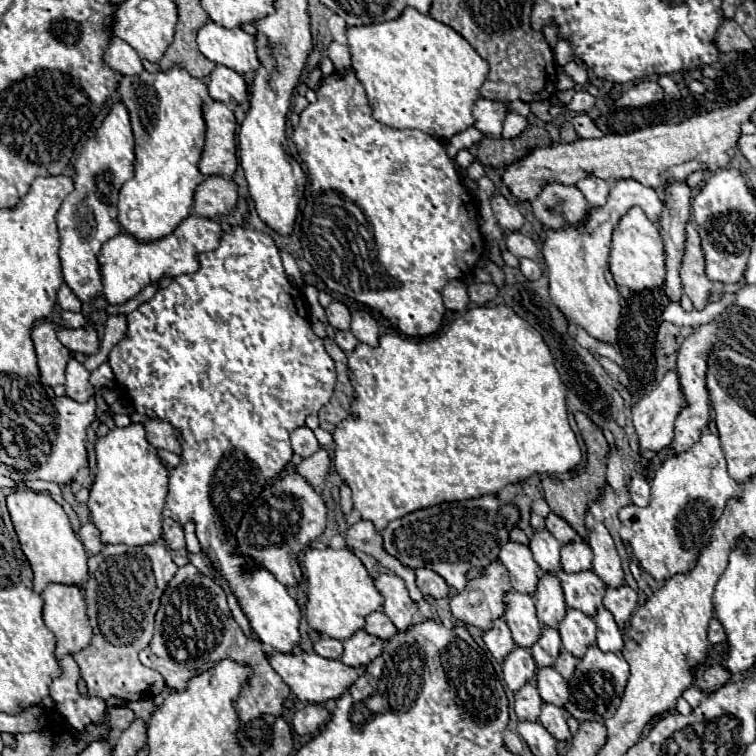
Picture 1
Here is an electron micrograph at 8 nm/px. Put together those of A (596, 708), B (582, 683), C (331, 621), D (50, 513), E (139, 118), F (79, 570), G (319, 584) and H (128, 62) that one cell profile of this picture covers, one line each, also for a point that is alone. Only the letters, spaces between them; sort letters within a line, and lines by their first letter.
A B
C G
D F
E
H

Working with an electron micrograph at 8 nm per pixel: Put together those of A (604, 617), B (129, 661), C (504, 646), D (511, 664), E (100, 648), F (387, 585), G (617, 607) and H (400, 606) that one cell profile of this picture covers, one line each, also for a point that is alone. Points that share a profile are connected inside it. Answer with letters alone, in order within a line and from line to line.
A
B E
C
D
F H
G

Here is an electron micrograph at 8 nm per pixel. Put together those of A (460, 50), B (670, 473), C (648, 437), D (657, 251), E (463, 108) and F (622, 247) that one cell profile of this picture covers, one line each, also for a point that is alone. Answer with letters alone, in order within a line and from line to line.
A E
B
C
D F

